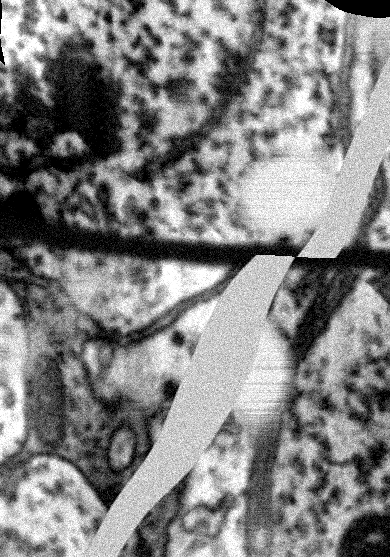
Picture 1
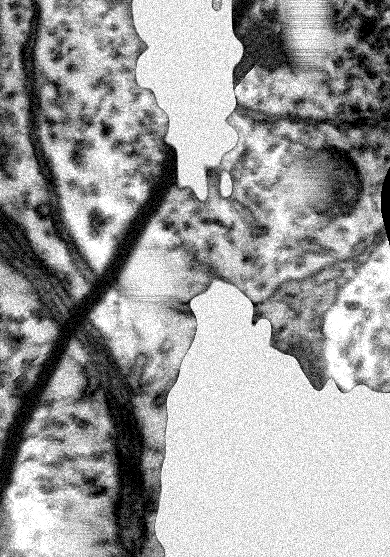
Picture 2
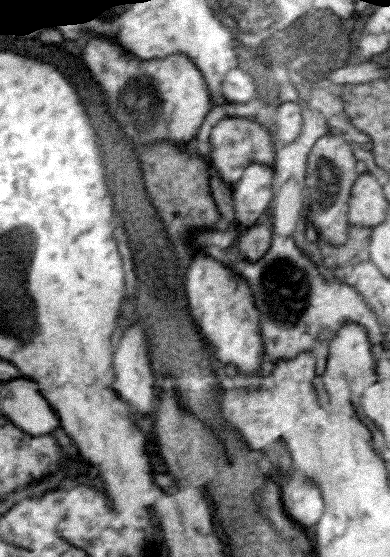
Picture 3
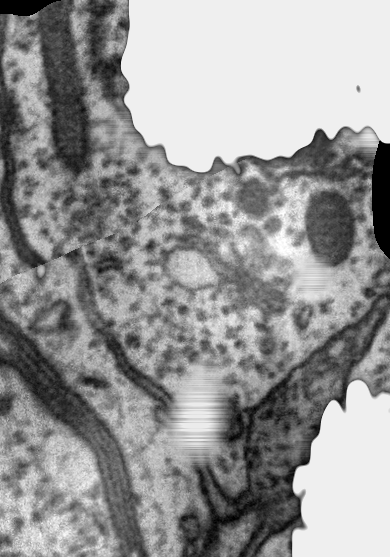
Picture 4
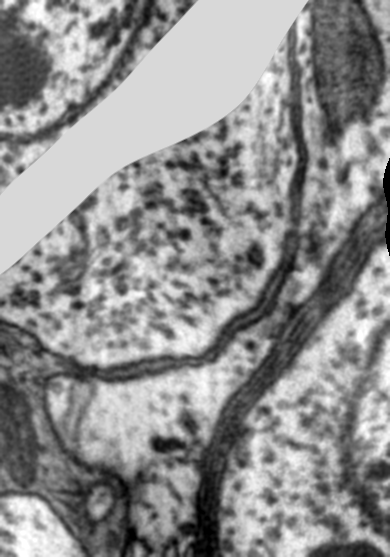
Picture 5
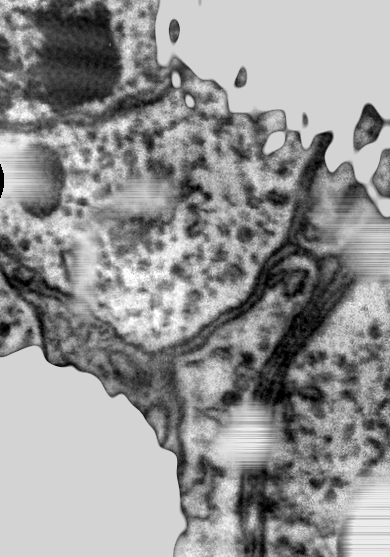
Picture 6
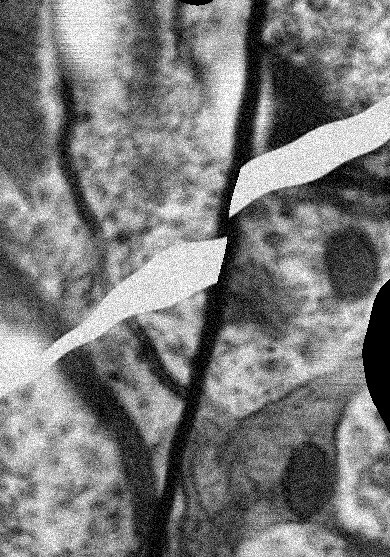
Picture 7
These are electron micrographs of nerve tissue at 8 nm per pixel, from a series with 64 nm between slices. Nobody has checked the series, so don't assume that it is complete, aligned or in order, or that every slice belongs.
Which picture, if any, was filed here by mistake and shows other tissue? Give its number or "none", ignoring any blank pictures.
3

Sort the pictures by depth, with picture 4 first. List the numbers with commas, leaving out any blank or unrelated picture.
4, 7, 6, 1, 5, 2

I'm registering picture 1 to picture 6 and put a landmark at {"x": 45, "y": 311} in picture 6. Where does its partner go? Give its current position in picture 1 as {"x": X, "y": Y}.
{"x": 27, "y": 300}

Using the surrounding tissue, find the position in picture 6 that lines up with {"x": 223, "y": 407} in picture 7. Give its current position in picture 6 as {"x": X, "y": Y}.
{"x": 147, "y": 332}

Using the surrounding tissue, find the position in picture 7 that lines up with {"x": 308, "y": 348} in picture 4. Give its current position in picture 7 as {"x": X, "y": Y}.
{"x": 313, "y": 373}

